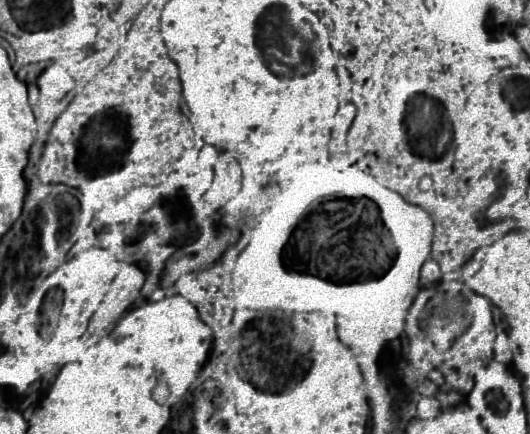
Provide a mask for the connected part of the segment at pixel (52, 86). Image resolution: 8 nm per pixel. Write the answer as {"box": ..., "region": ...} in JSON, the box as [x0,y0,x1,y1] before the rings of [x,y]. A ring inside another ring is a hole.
{"box":[36,64,74,100],"region":[[[52,64],[52,66],[46,66],[44,70],[40,70],[36,84],[40,88],[42,98],[58,100],[62,94],[66,94],[68,90],[74,88],[74,78],[68,74],[68,70],[64,66]]]}

